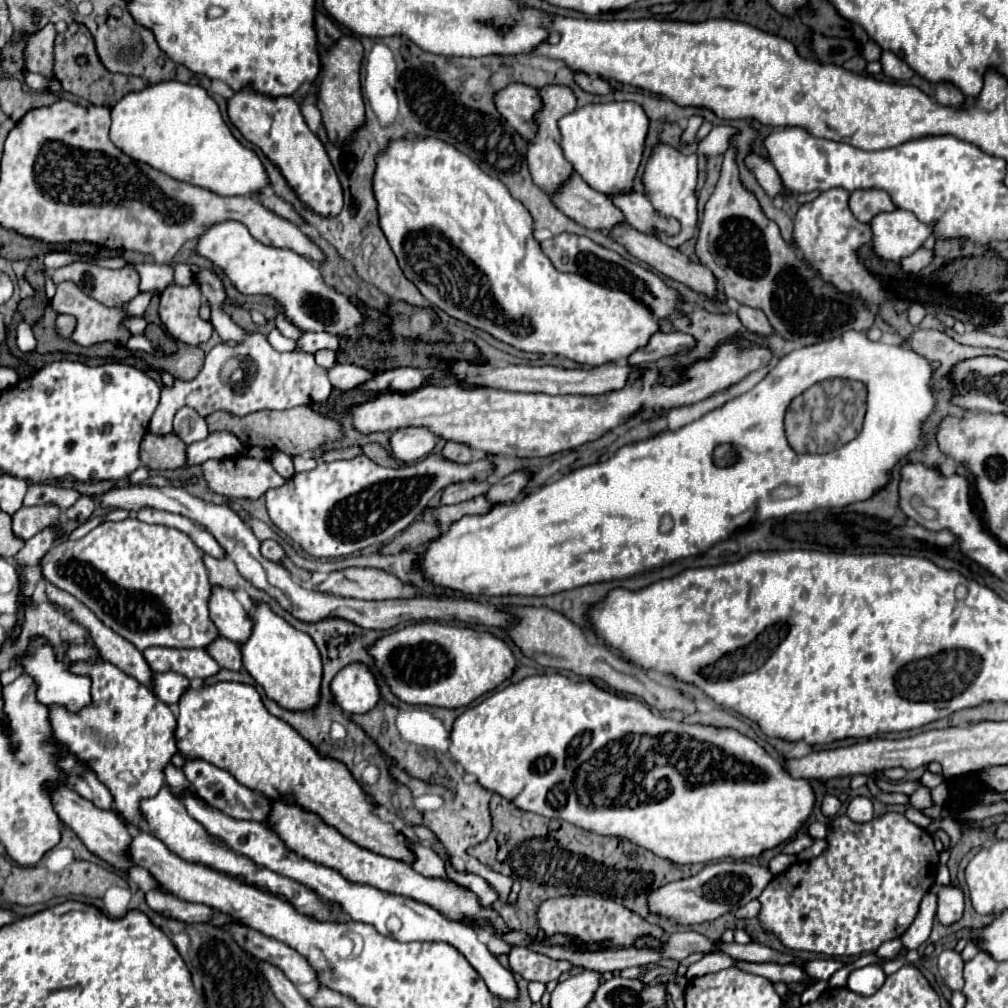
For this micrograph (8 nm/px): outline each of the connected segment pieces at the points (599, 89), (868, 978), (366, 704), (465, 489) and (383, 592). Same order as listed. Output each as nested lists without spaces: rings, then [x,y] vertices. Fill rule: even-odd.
[[[575,74],[575,82],[585,90],[585,92],[591,92],[591,94],[609,94],[611,92],[611,86],[607,80],[601,80],[601,76],[589,76],[589,74]]]
[[[863,966],[849,974],[847,988],[853,990],[855,994],[871,996],[873,992],[877,992],[881,988],[883,982],[885,982],[885,974],[883,974],[881,966]]]
[[[355,662],[355,664],[345,666],[333,678],[331,692],[335,696],[335,702],[347,714],[365,714],[381,698],[377,678],[369,670],[369,666],[363,662]]]
[[[463,480],[463,482],[449,484],[443,490],[441,504],[459,504],[459,502],[471,500],[475,496],[485,494],[489,490],[489,486],[491,486],[491,482],[487,482],[487,480]]]
[[[345,568],[335,570],[325,582],[315,586],[317,592],[327,592],[345,598],[359,600],[389,600],[389,598],[413,598],[415,588],[403,586],[395,576],[377,568]]]

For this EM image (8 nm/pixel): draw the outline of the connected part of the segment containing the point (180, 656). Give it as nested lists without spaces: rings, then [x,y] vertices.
[[[147,648],[143,652],[147,664],[153,668],[153,672],[177,672],[189,680],[193,678],[211,678],[221,668],[219,664],[201,650],[177,650],[177,648]]]

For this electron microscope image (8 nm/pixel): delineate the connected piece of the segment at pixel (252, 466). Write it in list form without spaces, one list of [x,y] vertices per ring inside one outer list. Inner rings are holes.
[[[233,456],[233,460],[231,458],[207,460],[201,464],[201,472],[207,482],[207,488],[213,494],[227,496],[231,500],[259,500],[267,490],[279,488],[281,484],[285,484],[285,480],[273,470],[271,462],[253,460],[253,458],[245,458],[245,456]]]

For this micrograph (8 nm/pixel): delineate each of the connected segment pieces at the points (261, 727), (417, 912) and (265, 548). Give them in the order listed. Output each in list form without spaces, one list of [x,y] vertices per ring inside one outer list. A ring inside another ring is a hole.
[[[221,682],[213,686],[203,686],[201,690],[185,690],[185,694],[179,700],[179,716],[177,716],[177,748],[193,760],[205,760],[221,770],[227,770],[233,774],[233,778],[241,784],[245,784],[251,790],[259,790],[271,800],[283,800],[287,804],[297,804],[303,810],[321,816],[321,820],[329,826],[333,826],[337,832],[341,832],[345,838],[353,840],[353,844],[371,850],[375,854],[401,860],[409,866],[417,860],[411,840],[395,828],[391,822],[383,822],[375,814],[375,802],[371,796],[361,788],[361,784],[351,776],[349,768],[341,764],[339,760],[321,756],[319,750],[307,742],[305,738],[297,736],[297,732],[279,720],[277,716],[269,714],[269,710],[263,706],[261,696],[257,690],[249,684],[233,684],[233,682]]]
[[[171,762],[165,764],[163,768],[163,774],[165,774],[165,784],[171,788],[171,792],[175,796],[181,796],[183,804],[185,804],[185,810],[187,814],[197,820],[199,824],[203,824],[203,828],[217,840],[221,840],[223,844],[227,844],[231,850],[235,850],[237,854],[243,854],[247,856],[249,860],[253,860],[257,866],[263,866],[263,868],[269,868],[285,878],[291,878],[291,880],[297,880],[299,884],[305,884],[309,890],[317,892],[323,900],[331,902],[331,904],[339,904],[341,910],[345,910],[347,914],[351,914],[353,920],[357,922],[365,922],[365,924],[371,924],[377,932],[385,934],[385,936],[391,936],[399,942],[411,942],[411,940],[419,940],[419,942],[445,942],[453,948],[457,948],[467,960],[469,964],[481,974],[481,978],[485,978],[485,984],[487,988],[493,992],[493,996],[499,996],[499,998],[507,998],[507,1000],[513,1000],[517,996],[517,984],[513,980],[513,974],[503,968],[495,956],[487,950],[487,946],[483,942],[479,942],[475,930],[471,926],[465,926],[461,922],[455,922],[455,920],[449,920],[445,918],[441,912],[437,912],[435,908],[431,908],[429,904],[421,904],[413,898],[405,898],[405,896],[397,896],[397,894],[389,894],[389,892],[381,892],[379,888],[373,888],[373,886],[367,886],[367,884],[353,884],[349,880],[345,880],[337,870],[333,868],[325,868],[323,864],[317,864],[309,858],[303,858],[299,856],[297,852],[289,850],[283,840],[277,836],[277,832],[269,830],[267,826],[263,824],[257,824],[257,822],[245,822],[245,820],[233,820],[231,816],[225,816],[221,810],[215,810],[211,804],[207,804],[205,800],[201,800],[193,786],[189,784],[189,780],[185,778],[183,770],[173,766]],[[395,916],[399,918],[401,926],[399,930],[391,932],[387,928],[387,920]]]
[[[265,540],[265,542],[261,544],[261,554],[263,554],[267,560],[273,560],[273,562],[279,562],[279,560],[285,556],[283,548],[281,548],[275,540]]]

